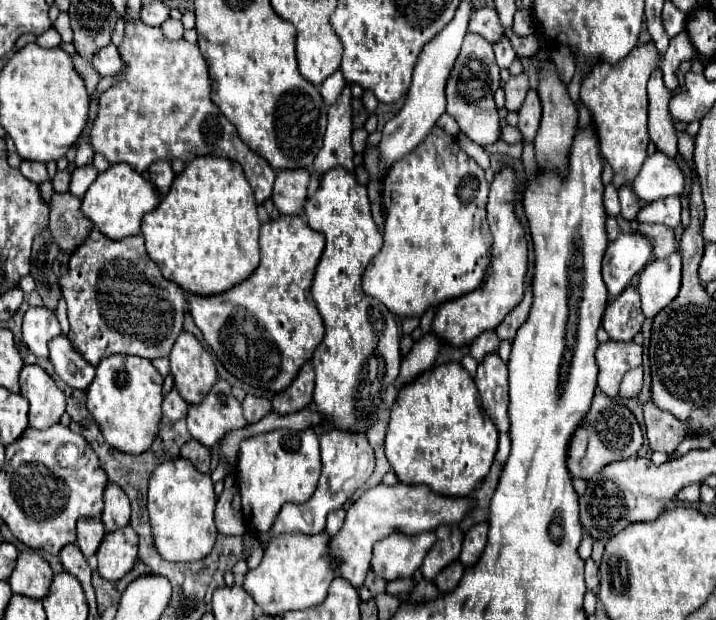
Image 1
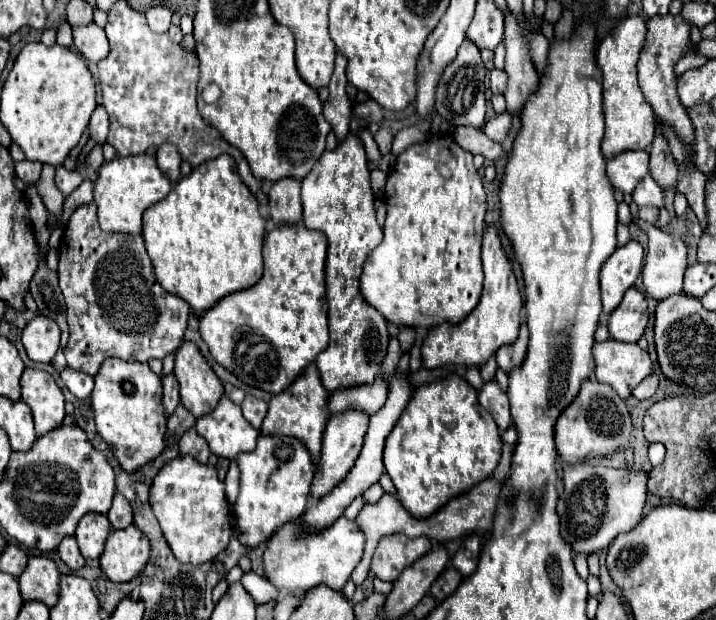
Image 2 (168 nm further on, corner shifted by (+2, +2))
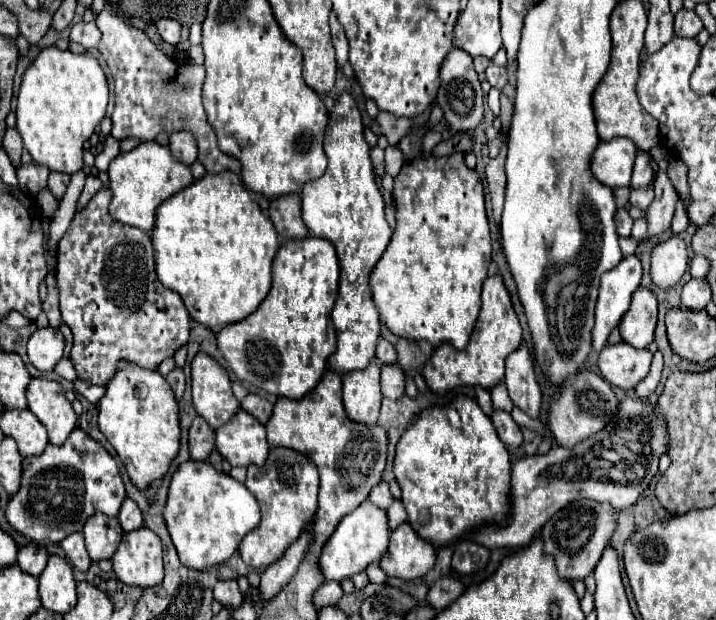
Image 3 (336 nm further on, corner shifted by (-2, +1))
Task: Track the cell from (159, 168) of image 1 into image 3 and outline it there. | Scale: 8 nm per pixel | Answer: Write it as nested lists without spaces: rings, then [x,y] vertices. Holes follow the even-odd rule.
[[[184,131],[172,133],[170,135],[170,149],[172,149],[172,155],[186,165],[192,165],[196,161],[198,145],[196,145],[194,137],[190,137],[190,133],[184,133]]]

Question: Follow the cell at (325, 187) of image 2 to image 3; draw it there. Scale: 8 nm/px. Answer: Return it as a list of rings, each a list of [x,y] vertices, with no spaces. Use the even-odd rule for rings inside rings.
[[[342,91],[330,111],[328,131],[324,133],[324,153],[328,167],[320,179],[308,181],[302,189],[302,217],[314,237],[322,237],[334,243],[340,261],[340,291],[332,309],[332,323],[338,337],[338,349],[330,357],[330,369],[336,373],[348,373],[366,369],[374,359],[376,343],[380,337],[378,309],[372,301],[368,277],[380,261],[386,245],[392,237],[392,229],[384,217],[384,199],[376,185],[370,145],[364,139],[364,125],[360,111],[348,91]]]

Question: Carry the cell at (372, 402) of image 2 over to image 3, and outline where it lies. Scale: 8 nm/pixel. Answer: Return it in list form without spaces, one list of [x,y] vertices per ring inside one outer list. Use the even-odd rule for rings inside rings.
[[[382,365],[382,395],[400,399],[406,391],[406,373],[400,365]]]

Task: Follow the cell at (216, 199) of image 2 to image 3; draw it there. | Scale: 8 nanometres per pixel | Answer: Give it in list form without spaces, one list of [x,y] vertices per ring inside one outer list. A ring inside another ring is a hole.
[[[222,171],[222,173],[208,173],[204,179],[200,181],[194,181],[192,185],[188,185],[186,189],[178,191],[176,195],[172,195],[166,203],[160,205],[158,213],[156,213],[156,225],[152,229],[152,245],[154,245],[154,255],[156,255],[156,273],[158,273],[158,279],[164,287],[176,291],[184,305],[188,307],[190,315],[194,321],[202,323],[204,327],[210,327],[210,329],[216,329],[216,327],[224,327],[224,325],[230,325],[230,323],[236,323],[240,319],[246,319],[246,315],[254,313],[258,309],[258,305],[264,301],[264,297],[268,295],[270,287],[272,287],[272,261],[274,261],[274,255],[278,251],[278,235],[276,235],[276,229],[272,225],[272,221],[260,211],[258,203],[252,201],[248,189],[242,185],[240,177],[232,171]]]

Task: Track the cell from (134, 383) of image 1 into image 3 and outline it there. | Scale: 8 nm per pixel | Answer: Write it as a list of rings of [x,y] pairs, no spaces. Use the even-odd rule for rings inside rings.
[[[122,363],[120,371],[106,385],[106,395],[98,403],[98,411],[100,431],[116,449],[138,489],[150,487],[168,473],[180,447],[180,419],[178,401],[158,371],[146,371],[136,365]]]

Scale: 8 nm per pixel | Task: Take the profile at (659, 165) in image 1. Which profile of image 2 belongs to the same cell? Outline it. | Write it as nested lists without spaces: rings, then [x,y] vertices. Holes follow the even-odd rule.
[[[644,150],[624,152],[606,162],[606,174],[614,188],[632,194],[634,188],[650,174],[650,154]]]

